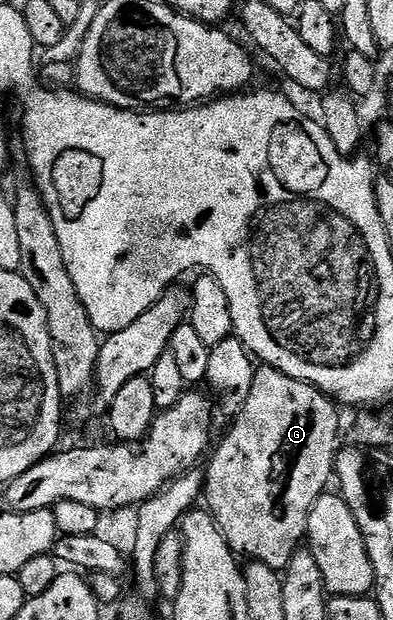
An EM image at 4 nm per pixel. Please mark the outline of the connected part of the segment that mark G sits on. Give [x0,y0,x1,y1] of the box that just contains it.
[204,365,340,573]

